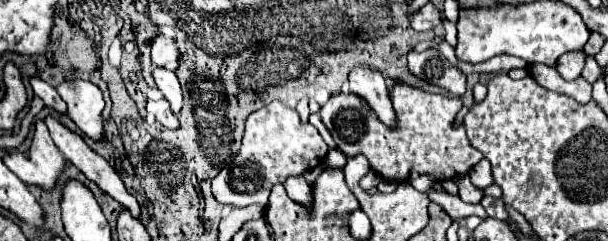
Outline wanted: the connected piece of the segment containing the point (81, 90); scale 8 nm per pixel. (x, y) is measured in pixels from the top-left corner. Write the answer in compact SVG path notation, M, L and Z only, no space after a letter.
M72 80L58 86L58 94L68 104L70 120L94 142L106 140L104 136L104 98L102 90L86 80Z

